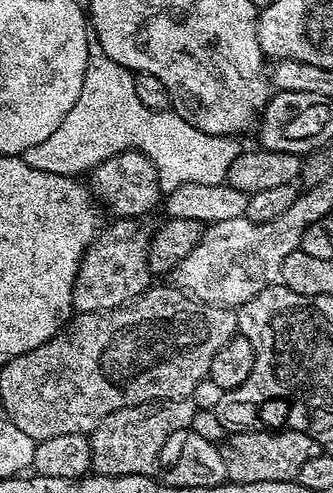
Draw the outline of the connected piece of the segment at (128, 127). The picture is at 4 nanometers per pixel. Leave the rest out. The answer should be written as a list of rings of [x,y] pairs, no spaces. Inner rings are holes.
[[[92,34],[88,37],[86,78],[82,82],[78,102],[70,106],[70,114],[62,118],[62,126],[58,126],[58,130],[54,130],[46,142],[30,146],[22,158],[34,166],[34,170],[79,177],[91,173],[92,169],[114,158],[119,152],[141,152],[150,158],[150,162],[154,162],[161,193],[167,194],[178,190],[178,186],[186,186],[186,182],[225,183],[234,158],[241,154],[240,143],[234,136],[206,134],[198,130],[198,126],[190,126],[190,122],[183,120],[174,110],[146,110],[134,91],[134,73],[114,62],[114,58],[102,50],[102,42],[98,42],[95,34]]]

